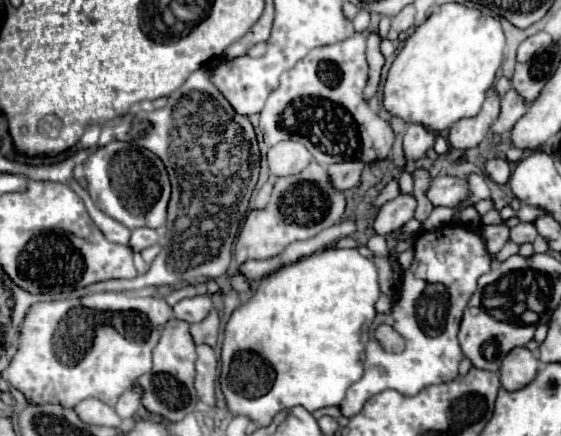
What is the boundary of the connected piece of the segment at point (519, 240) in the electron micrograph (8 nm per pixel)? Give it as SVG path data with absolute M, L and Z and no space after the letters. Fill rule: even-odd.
M518 224L510 230L510 242L514 242L516 246L530 244L534 238L536 238L536 232L532 224Z

